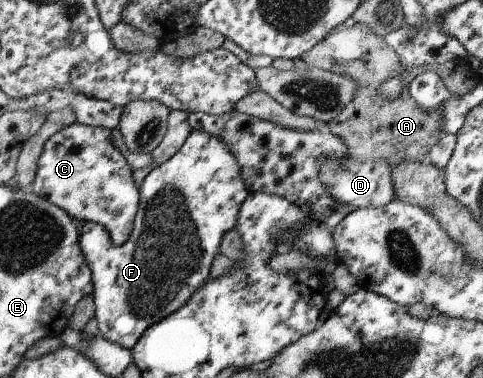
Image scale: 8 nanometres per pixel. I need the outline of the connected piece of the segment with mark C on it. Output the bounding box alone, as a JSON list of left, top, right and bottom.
[30,121,139,245]

